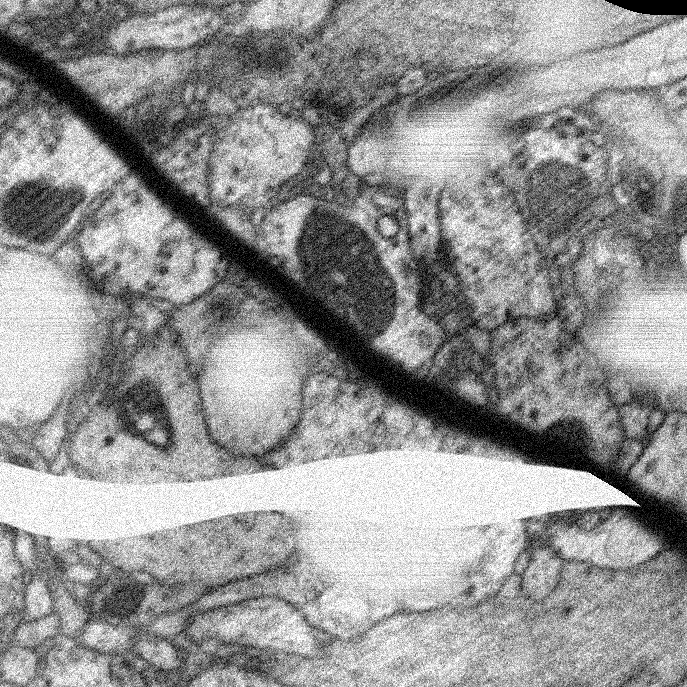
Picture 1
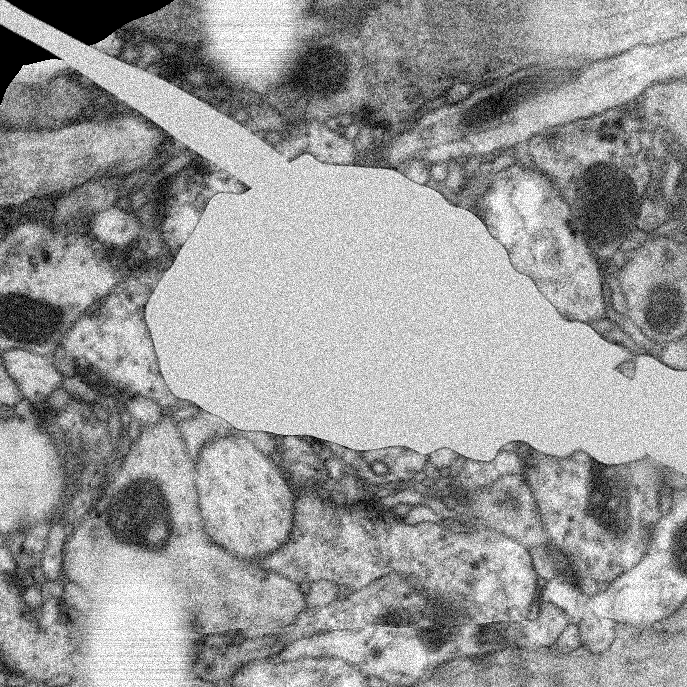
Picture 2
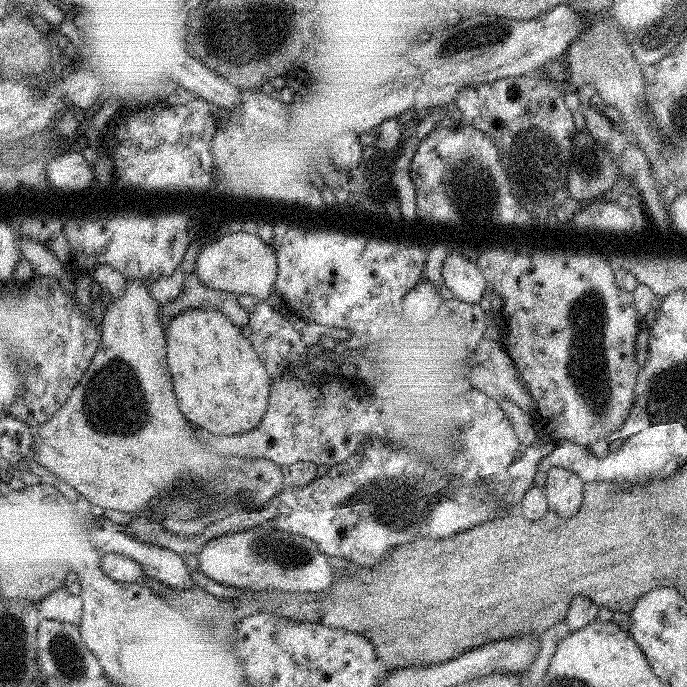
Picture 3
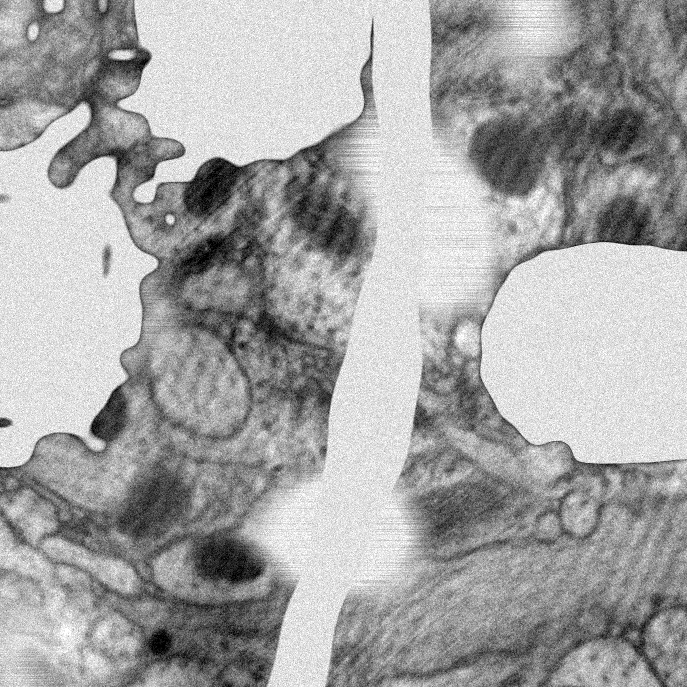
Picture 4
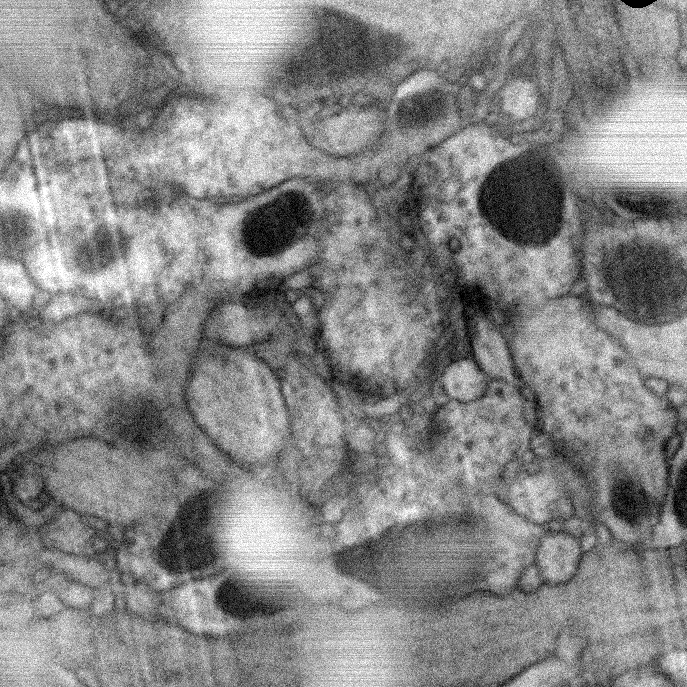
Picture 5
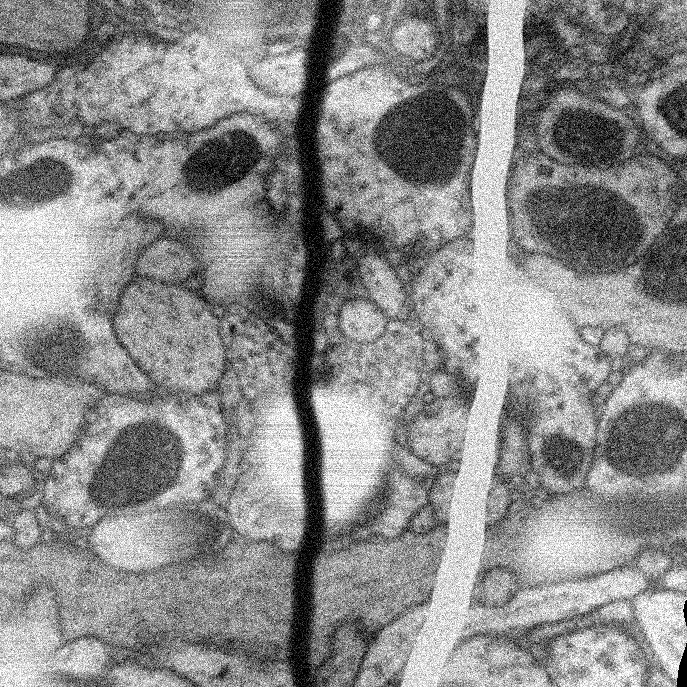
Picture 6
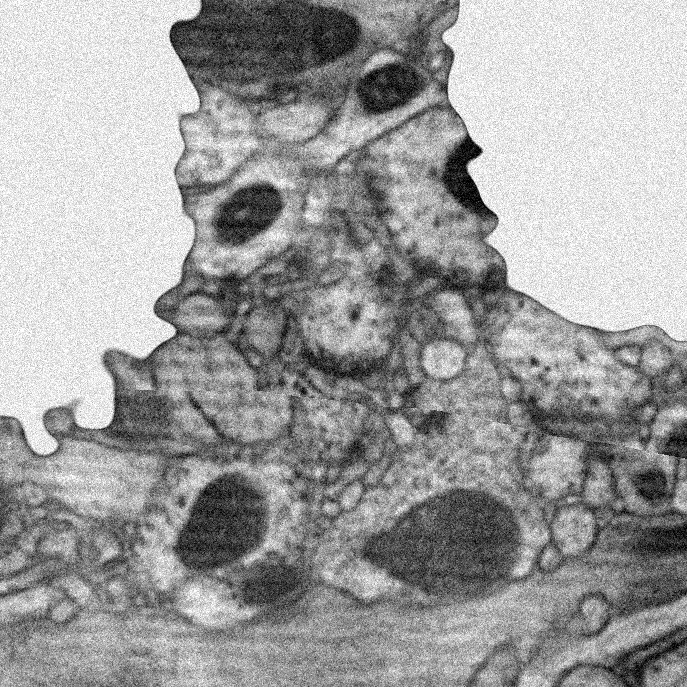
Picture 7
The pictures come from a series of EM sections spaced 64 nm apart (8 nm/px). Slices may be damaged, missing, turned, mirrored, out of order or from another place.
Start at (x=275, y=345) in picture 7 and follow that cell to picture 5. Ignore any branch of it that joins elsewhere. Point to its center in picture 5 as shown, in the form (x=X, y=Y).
(x=279, y=350)

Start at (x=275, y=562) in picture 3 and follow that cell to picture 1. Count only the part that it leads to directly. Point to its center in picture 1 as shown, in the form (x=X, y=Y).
(x=274, y=623)

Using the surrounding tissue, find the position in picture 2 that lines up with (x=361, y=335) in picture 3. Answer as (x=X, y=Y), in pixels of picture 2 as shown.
(x=387, y=470)

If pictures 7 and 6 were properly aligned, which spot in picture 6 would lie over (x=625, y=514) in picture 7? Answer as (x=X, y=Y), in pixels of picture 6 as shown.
(x=541, y=488)

